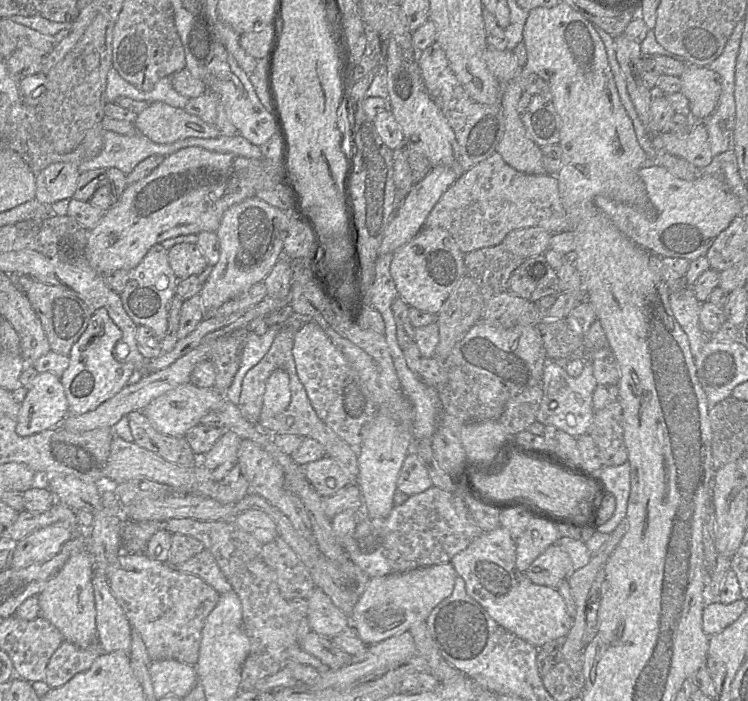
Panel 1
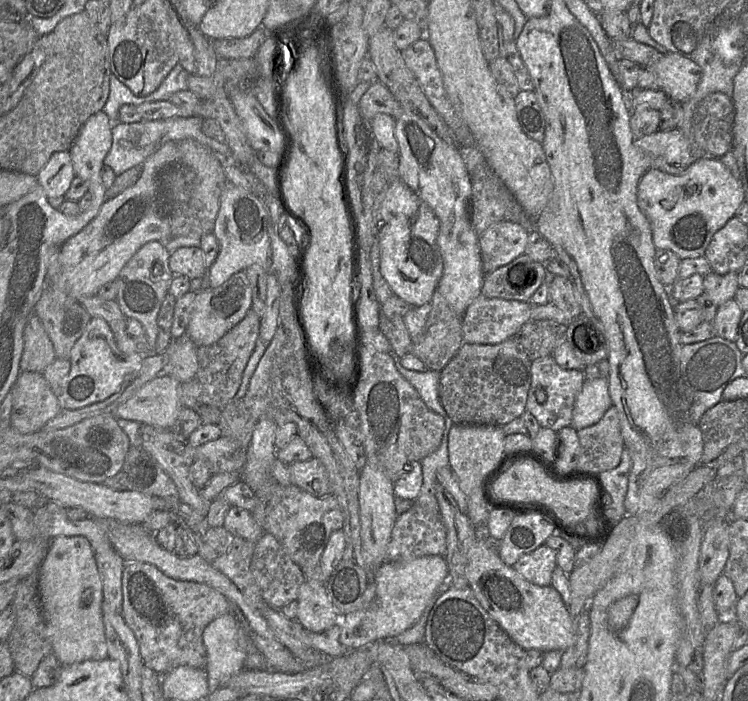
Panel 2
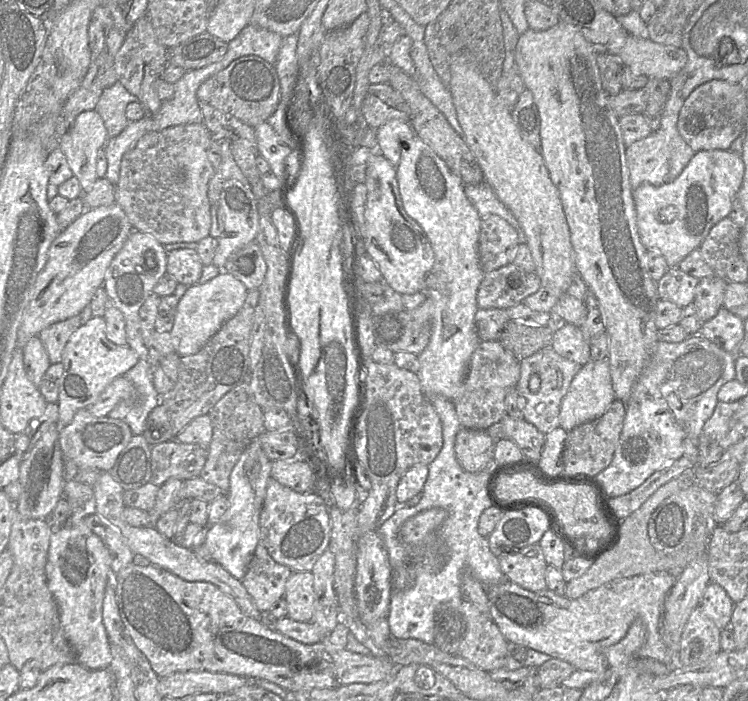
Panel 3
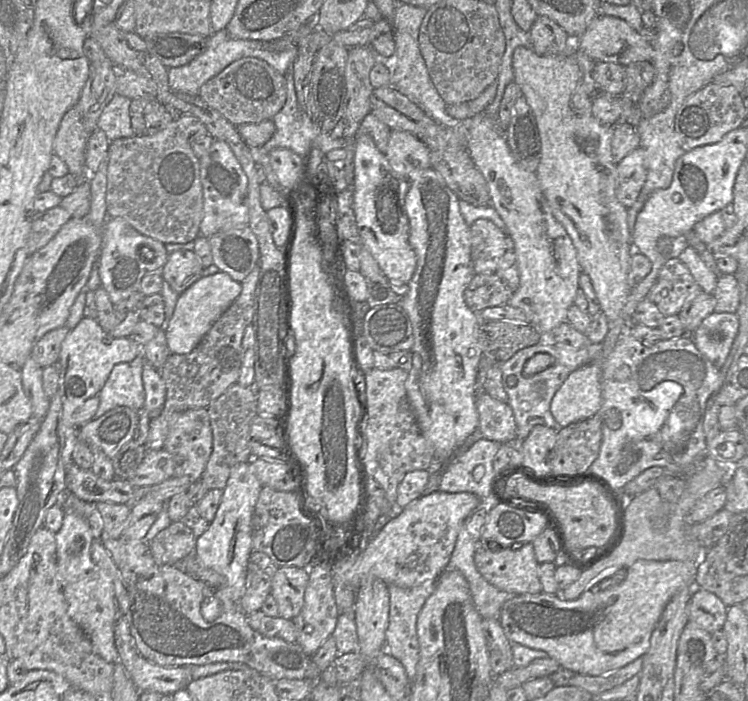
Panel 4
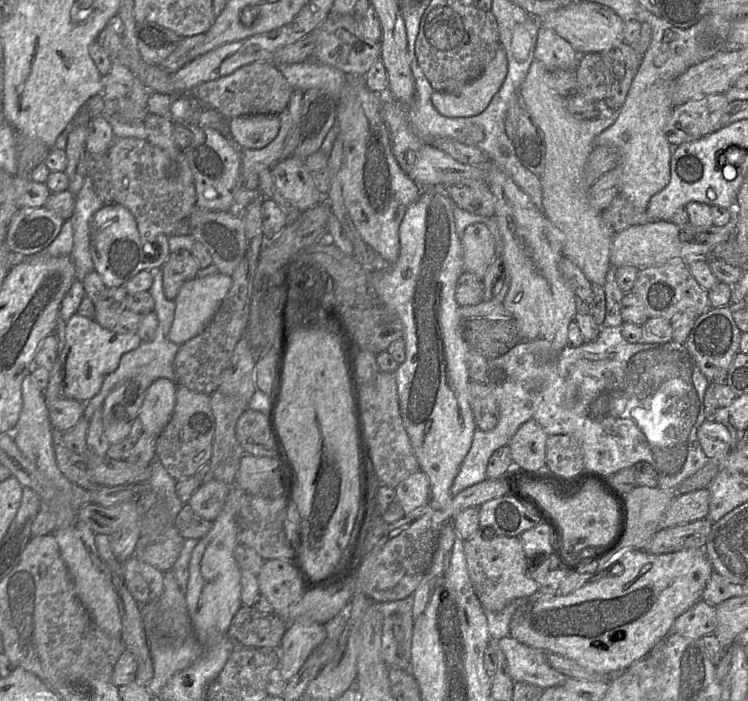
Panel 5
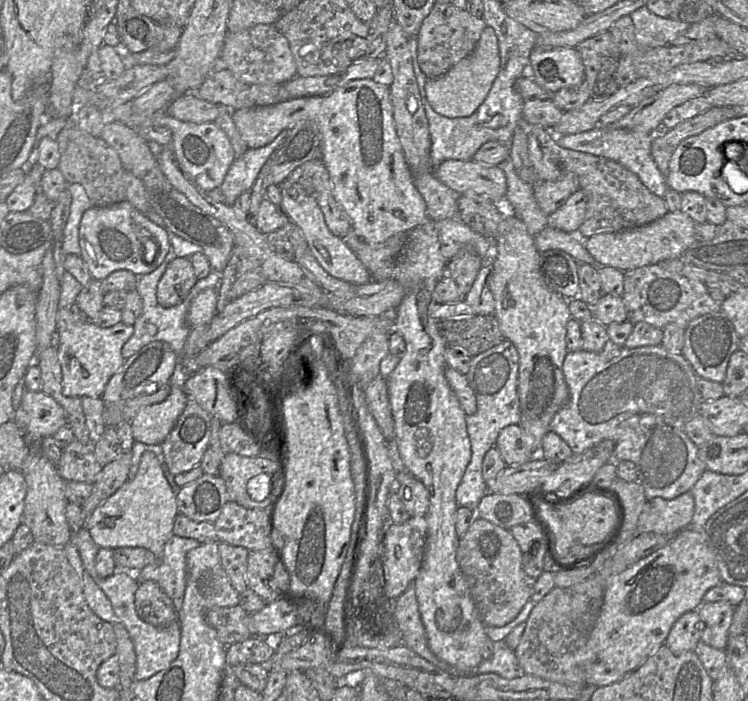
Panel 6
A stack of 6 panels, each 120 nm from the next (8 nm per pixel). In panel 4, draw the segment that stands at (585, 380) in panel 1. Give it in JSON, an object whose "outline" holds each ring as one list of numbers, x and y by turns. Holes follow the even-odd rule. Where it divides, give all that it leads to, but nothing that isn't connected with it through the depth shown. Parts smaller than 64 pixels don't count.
{"outline":[[543,337,538,344,519,350,509,360,499,363,503,375,503,386,508,395,507,403,515,417,517,441,524,440,536,425,544,425,557,432,562,428,550,411,550,404,555,393,571,372,590,363,600,355,602,349,602,343,588,342,577,349,566,344,555,343,548,337],[538,353,550,355,552,357,551,365,532,376,524,375,523,369,526,362]]}

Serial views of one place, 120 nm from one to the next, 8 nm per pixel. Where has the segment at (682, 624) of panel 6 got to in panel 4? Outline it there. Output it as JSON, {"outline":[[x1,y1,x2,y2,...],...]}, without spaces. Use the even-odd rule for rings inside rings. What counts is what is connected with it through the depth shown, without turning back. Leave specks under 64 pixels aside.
{"outline":[[693,588,687,607,690,622,709,633,722,630,728,607,715,594,700,588]]}

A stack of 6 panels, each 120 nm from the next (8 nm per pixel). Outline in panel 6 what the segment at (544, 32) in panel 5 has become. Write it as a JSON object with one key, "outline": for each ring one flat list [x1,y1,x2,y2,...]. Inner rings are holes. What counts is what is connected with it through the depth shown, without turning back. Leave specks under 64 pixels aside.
{"outline":[[535,45,530,63,534,81,549,92,578,87,585,80,584,66,575,47,544,49]]}

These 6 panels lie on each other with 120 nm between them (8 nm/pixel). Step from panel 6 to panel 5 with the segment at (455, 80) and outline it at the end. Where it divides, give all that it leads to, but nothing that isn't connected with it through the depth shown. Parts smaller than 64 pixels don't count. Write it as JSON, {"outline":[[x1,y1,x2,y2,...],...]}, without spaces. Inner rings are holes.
{"outline":[[499,45,482,74,466,84,458,94,433,91,431,101,438,112,449,118,471,117,483,112,507,75,507,57]]}

